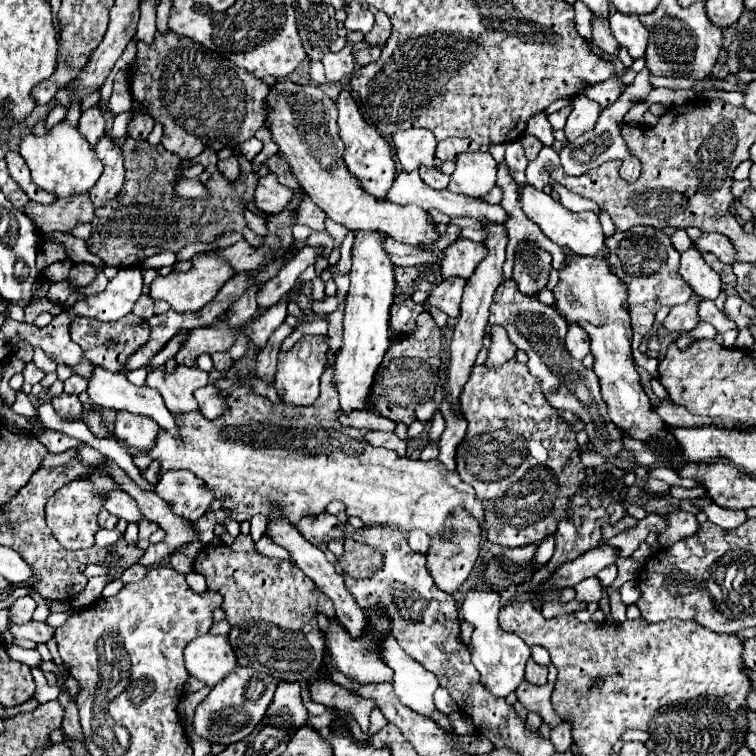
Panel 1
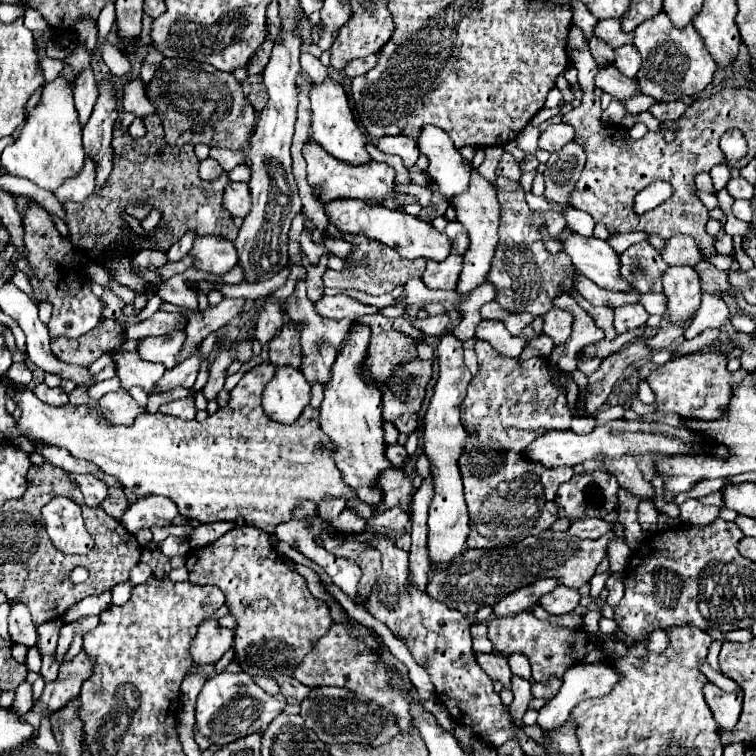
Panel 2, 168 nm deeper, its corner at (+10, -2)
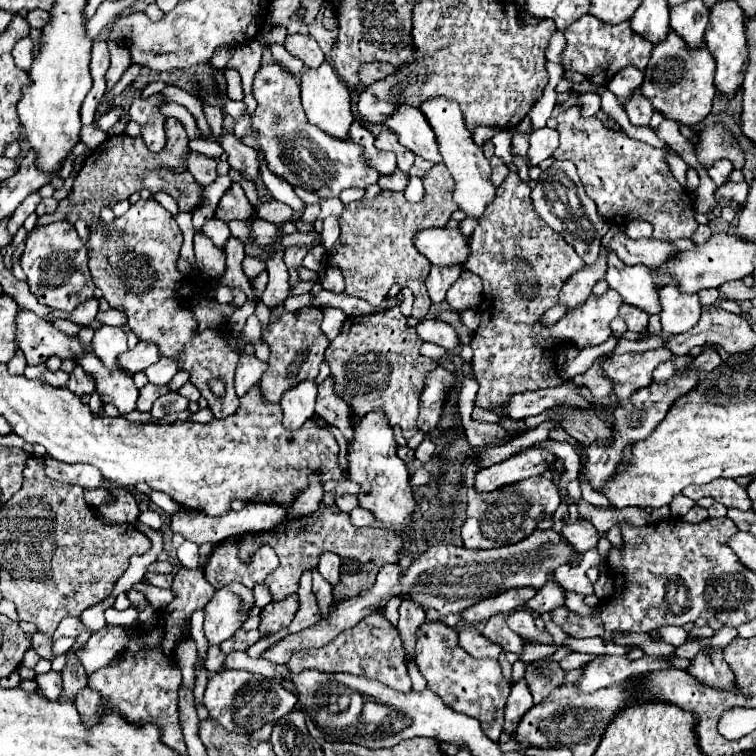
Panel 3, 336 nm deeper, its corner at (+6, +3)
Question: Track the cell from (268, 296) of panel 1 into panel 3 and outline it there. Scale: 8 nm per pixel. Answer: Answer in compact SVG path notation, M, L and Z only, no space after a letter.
M162 357L162 361L158 361L156 365L152 365L152 367L148 367L146 369L146 377L148 377L148 381L150 383L154 383L154 385L166 385L174 375L176 375L176 363L172 363L172 359L164 359Z

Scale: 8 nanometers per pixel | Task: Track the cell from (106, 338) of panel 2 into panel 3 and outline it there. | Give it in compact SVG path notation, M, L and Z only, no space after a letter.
M20 311L18 317L16 317L16 345L22 349L28 365L38 365L38 363L44 363L48 357L52 355L58 355L60 359L72 359L74 353L84 353L84 351L90 351L90 349L84 349L78 341L78 337L68 337L60 331L56 331L56 327L40 317L36 317L32 311Z

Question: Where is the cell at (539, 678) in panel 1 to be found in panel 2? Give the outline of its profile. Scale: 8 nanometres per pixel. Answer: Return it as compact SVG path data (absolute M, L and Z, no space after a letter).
M512 676L512 694L514 694L514 702L510 706L510 714L512 714L514 722L522 722L522 716L528 710L530 700L534 698L530 692L530 682L526 678Z

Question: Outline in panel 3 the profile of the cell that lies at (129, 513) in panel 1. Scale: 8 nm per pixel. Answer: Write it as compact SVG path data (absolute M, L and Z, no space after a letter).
M44 457L44 473L48 473L48 477L52 477L54 481L62 481L62 483L74 483L86 489L98 489L104 485L104 477L100 475L100 471L92 465L68 465L68 463L60 463L54 461L52 457Z

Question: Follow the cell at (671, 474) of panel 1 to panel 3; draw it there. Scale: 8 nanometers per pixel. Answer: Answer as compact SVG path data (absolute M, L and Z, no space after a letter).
M716 479L702 487L686 487L682 493L694 501L702 497L712 497L714 501L726 507L736 507L740 511L752 511L752 501L746 489L740 487L734 479Z

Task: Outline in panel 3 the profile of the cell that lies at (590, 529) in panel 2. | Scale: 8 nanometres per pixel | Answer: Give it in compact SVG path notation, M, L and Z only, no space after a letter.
M578 519L574 523L566 523L560 531L560 535L564 537L564 541L568 541L568 545L572 545L572 549L576 549L576 553L584 553L590 547L596 547L600 535L594 529L594 525L588 519Z

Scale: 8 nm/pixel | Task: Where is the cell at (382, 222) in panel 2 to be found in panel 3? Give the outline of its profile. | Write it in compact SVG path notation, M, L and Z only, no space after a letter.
M424 229L416 235L416 249L438 267L462 265L468 259L468 241L460 233L460 229Z

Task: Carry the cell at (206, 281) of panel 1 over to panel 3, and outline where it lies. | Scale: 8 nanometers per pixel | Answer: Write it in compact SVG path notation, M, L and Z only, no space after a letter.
M213 217L202 228L202 233L206 235L209 239L212 239L212 243L216 247L224 247L226 239L231 236L228 224L221 219Z

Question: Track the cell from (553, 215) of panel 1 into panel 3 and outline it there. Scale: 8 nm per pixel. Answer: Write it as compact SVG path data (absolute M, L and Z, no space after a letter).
M608 255L606 281L610 289L618 291L624 303L642 309L648 315L660 313L658 289L652 281L650 269L644 265L624 265L616 255Z

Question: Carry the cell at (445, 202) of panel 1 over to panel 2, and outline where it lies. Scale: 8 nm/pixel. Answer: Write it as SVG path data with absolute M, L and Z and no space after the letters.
M306 142L302 152L304 152L306 164L308 164L308 184L320 194L320 202L328 202L328 200L336 200L336 198L354 198L354 200L394 198L394 200L398 200L400 206L418 202L418 198L414 198L410 194L396 194L396 190L394 190L396 188L396 176L388 164L368 162L362 166L350 166L346 162L338 162L330 154L326 154L322 150L322 146L318 146L316 142Z

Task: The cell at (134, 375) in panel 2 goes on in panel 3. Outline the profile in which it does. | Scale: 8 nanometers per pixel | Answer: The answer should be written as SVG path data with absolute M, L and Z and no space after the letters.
M102 325L100 329L94 331L92 351L94 351L94 355L96 355L108 369L118 369L116 357L118 357L120 353L128 351L126 333L122 331L122 327Z

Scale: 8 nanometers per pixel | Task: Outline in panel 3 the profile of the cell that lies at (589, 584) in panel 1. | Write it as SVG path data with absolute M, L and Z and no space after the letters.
M548 581L548 585L540 587L536 595L524 603L524 607L530 613L538 613L538 615L550 613L552 609L562 605L564 605L564 589L556 581Z

